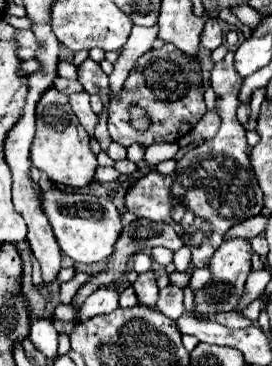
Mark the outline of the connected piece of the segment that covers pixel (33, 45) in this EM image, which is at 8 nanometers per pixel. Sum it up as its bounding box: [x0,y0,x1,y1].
[18,30,40,60]

